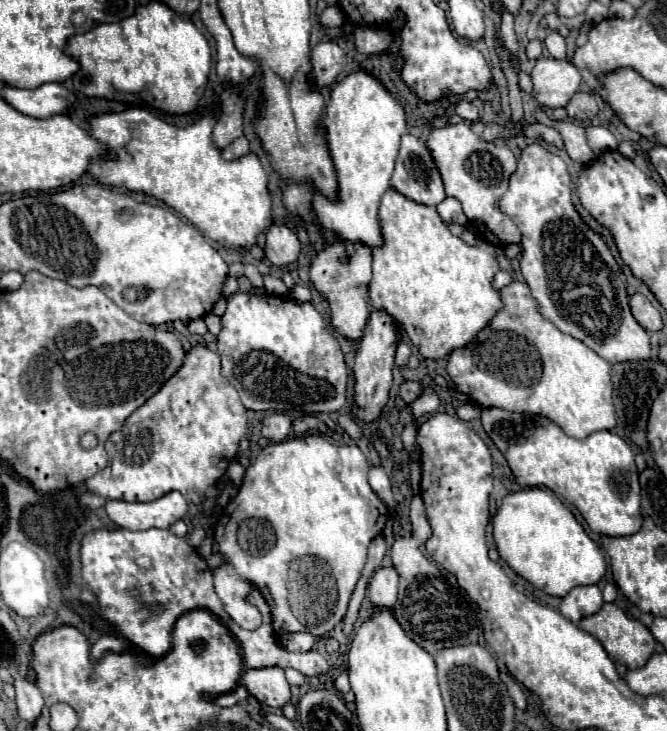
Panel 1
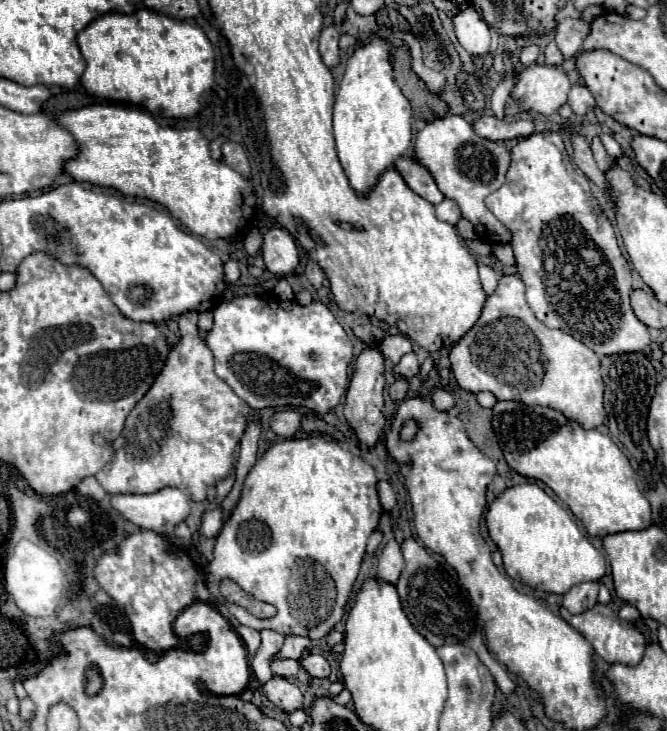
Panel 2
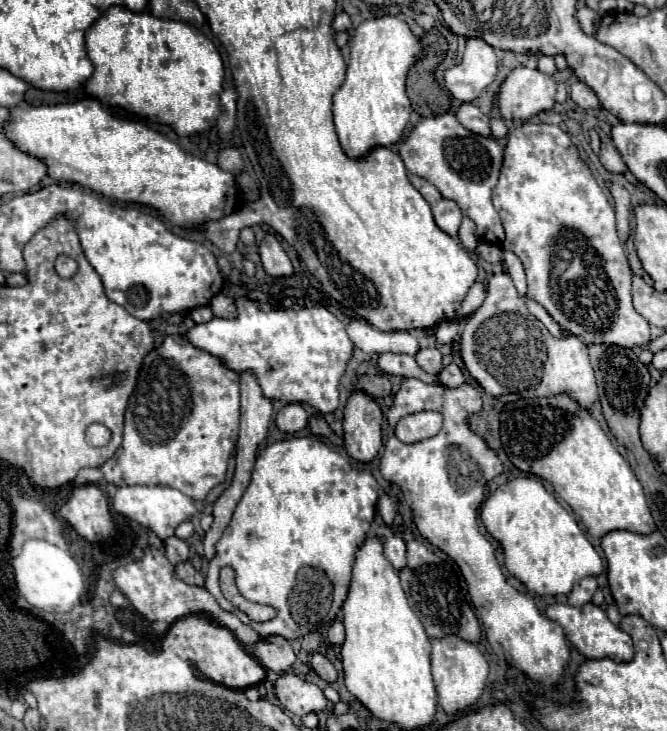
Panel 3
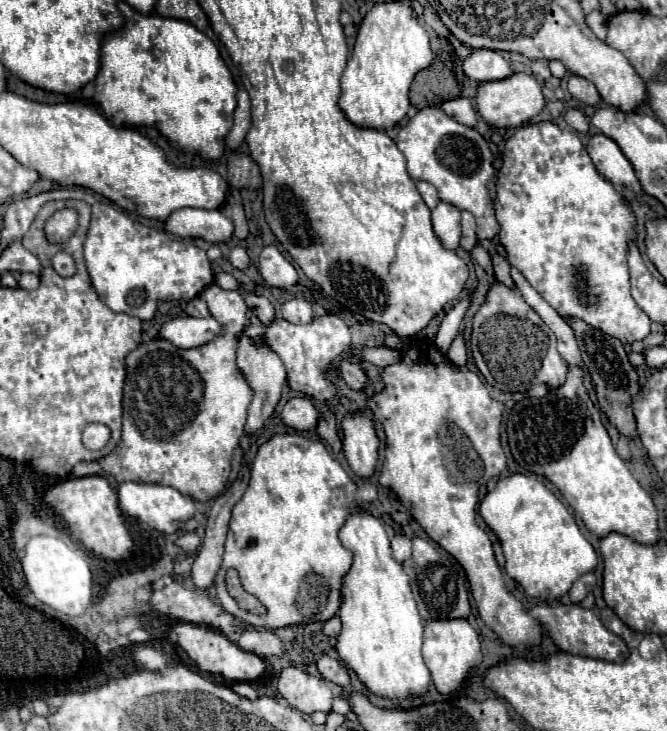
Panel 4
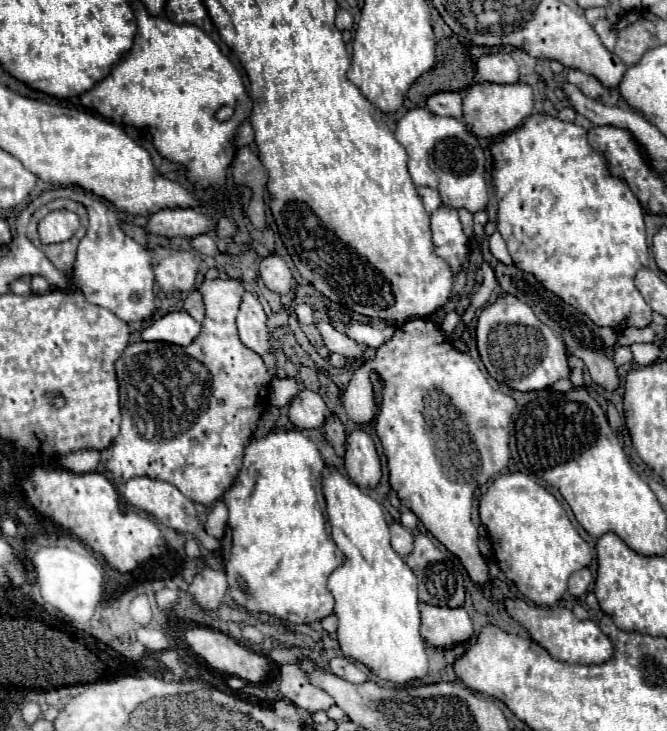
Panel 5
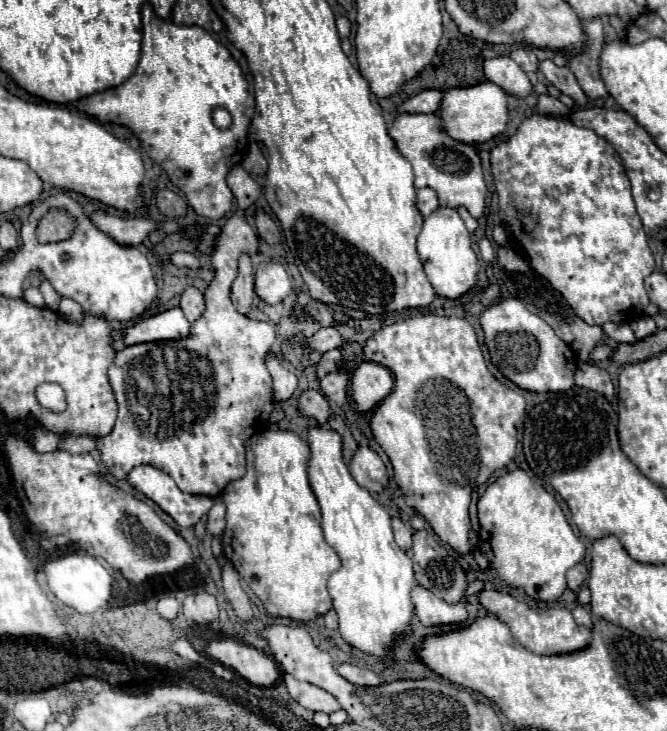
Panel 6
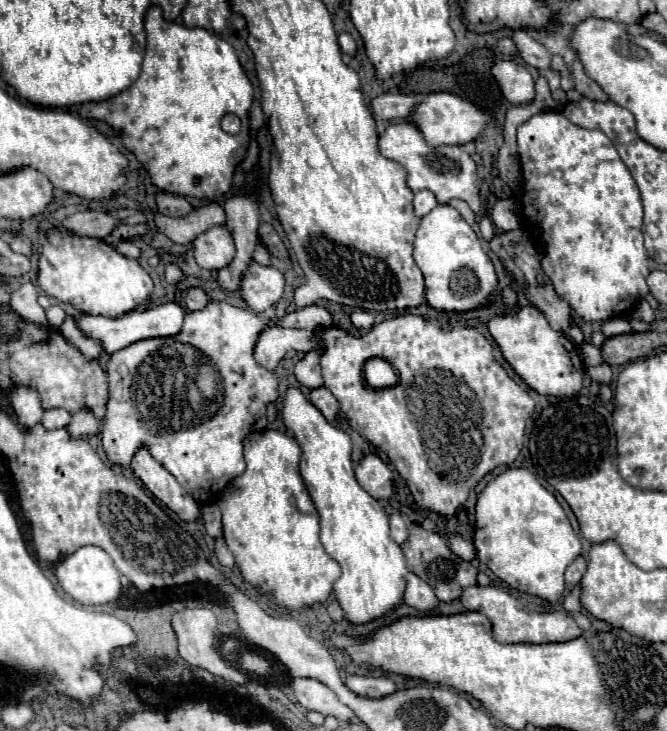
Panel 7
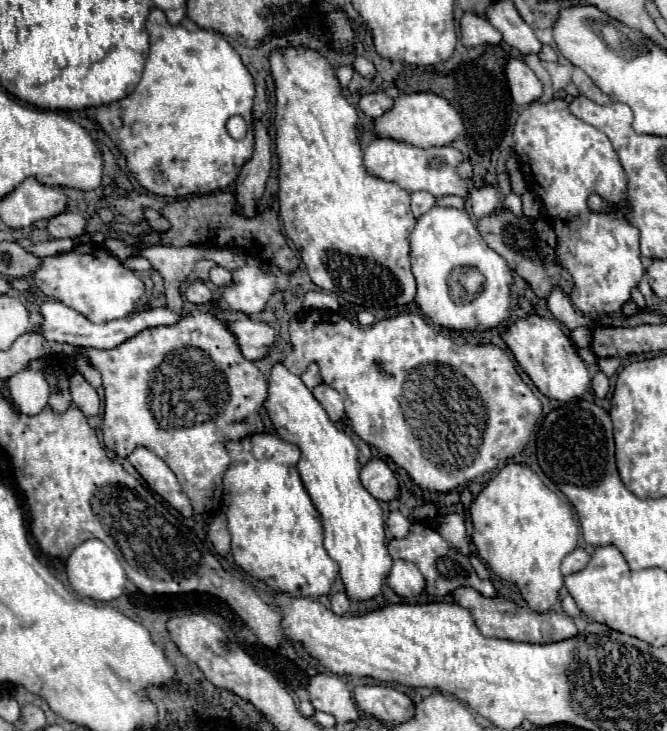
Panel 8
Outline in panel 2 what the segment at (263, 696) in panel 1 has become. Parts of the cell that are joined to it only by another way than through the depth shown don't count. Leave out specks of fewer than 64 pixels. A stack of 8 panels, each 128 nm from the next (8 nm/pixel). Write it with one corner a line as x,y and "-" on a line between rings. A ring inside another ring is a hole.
288,636
284,640
284,646
280,648
280,656
284,658
292,658
292,656
302,656
302,652
306,650
306,646
310,646
308,638
300,638
300,636
-
274,676
272,680
268,680
264,684
262,690
268,696
268,700
274,702
284,712
294,712
294,710
302,708
302,702
304,702
302,690
298,688
296,682
290,682
288,678

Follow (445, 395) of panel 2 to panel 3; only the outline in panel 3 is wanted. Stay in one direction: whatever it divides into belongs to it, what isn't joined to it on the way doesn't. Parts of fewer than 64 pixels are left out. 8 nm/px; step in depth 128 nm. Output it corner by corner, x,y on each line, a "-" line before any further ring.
380,354
378,358
378,366
384,374
394,374
394,376
416,376
424,382
430,382
430,384
441,384
438,376
434,374
428,374
424,372
418,364
416,364
416,358
414,356
408,356
408,354

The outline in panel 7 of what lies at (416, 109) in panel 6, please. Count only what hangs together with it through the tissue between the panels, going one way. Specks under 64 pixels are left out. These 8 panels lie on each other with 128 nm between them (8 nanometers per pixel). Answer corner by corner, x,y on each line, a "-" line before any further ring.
380,94
370,102
374,116
382,120
404,120
416,106
416,98
406,94

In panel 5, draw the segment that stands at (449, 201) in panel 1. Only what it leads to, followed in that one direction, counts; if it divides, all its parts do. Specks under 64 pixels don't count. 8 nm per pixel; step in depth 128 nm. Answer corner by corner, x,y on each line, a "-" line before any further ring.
440,206
432,212
432,246
434,254
440,256
456,276
468,260
468,238
462,232
458,210

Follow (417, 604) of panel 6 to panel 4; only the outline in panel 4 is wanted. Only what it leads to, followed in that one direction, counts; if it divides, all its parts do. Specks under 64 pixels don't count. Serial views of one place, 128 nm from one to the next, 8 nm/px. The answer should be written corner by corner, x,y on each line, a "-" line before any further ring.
454,618
454,620
428,620
424,626
424,662
430,668
432,680
442,694
452,694
456,692
468,678
470,668
478,666
482,660
480,652
480,642
476,630
470,626
468,620
464,618

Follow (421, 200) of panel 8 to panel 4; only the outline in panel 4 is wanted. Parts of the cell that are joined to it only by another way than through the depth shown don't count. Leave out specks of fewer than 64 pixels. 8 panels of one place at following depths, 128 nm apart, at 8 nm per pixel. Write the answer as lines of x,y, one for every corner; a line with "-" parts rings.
416,182
416,188
418,188
422,200
426,202
426,206
428,206
428,208
436,208
436,204
440,202
436,188
434,188
432,184
428,184
428,182

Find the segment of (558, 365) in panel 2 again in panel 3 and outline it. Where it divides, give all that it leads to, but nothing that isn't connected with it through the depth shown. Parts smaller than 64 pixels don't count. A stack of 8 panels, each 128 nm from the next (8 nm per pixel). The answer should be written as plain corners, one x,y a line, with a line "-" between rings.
506,272
488,278
488,294
482,306
466,320
460,354
472,378
492,396
516,392
536,398
568,392
584,408
590,408
598,400
594,370
588,362
588,346
576,336
554,338
546,326
528,312

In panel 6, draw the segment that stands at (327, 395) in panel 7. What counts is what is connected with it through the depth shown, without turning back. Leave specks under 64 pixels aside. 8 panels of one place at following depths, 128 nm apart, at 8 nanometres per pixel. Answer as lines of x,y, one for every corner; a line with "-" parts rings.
306,390
306,392
302,392
300,402
298,402
298,408
300,408
306,416
312,416
320,426
324,426
326,420
328,420
328,416
330,416
328,400
326,400
324,394
318,392
318,390

